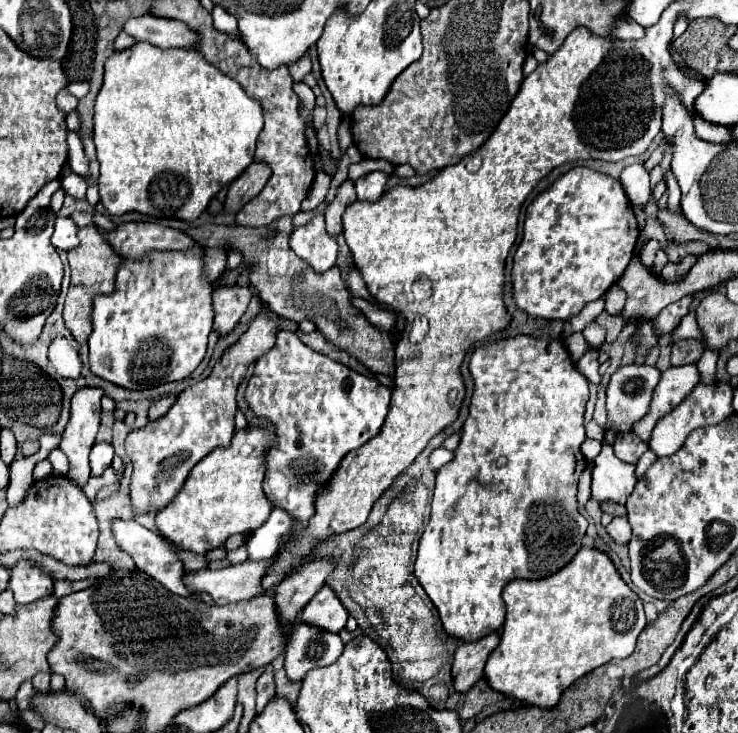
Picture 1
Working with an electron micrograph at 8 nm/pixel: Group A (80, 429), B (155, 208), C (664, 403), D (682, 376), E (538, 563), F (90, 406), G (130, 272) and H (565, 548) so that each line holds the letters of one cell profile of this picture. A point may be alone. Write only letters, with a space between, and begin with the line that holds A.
A F
B
C D
E H
G

